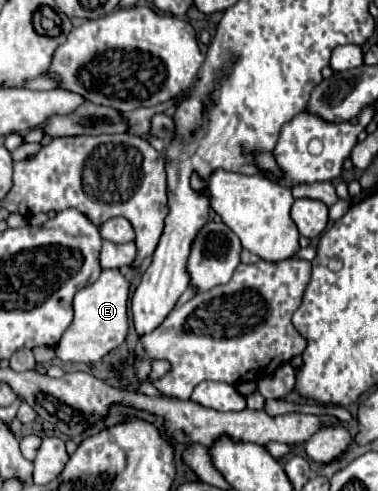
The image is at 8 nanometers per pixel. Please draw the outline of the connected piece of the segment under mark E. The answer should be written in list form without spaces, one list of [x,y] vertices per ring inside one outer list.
[[[104,269],[92,285],[80,289],[72,303],[74,319],[54,347],[56,357],[64,363],[96,363],[118,347],[128,333],[128,287],[126,277],[118,269]]]

